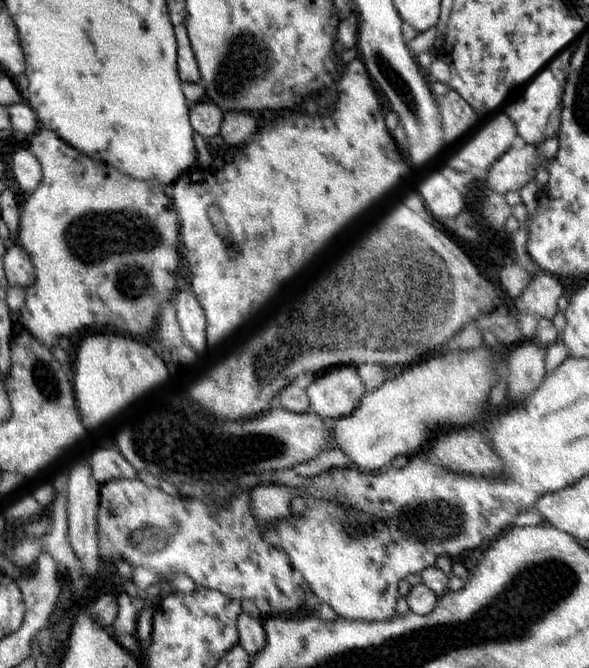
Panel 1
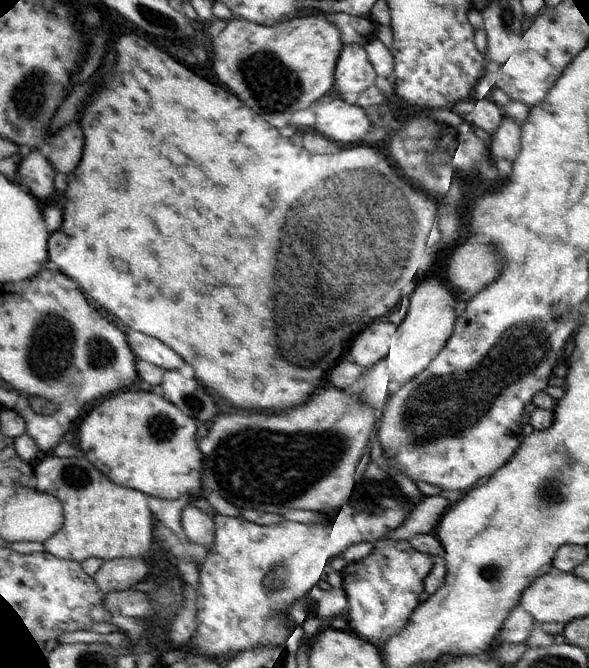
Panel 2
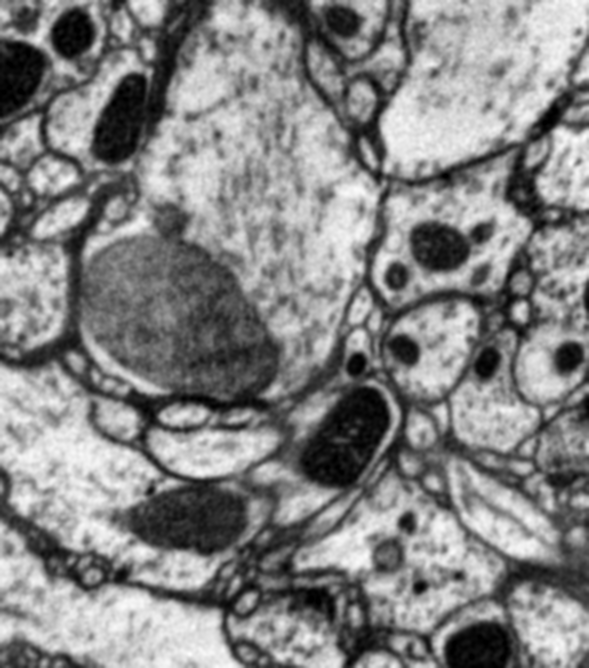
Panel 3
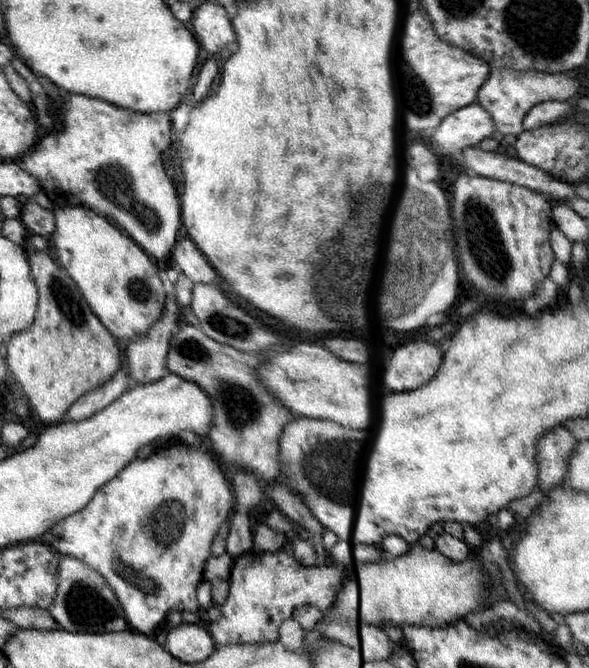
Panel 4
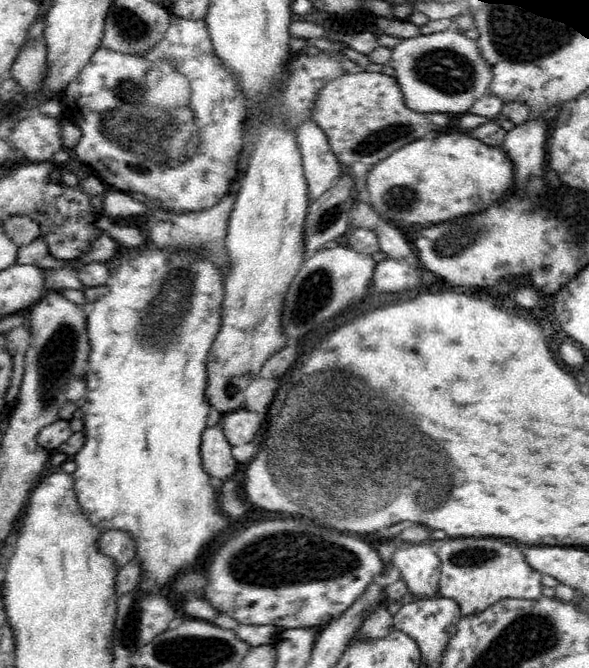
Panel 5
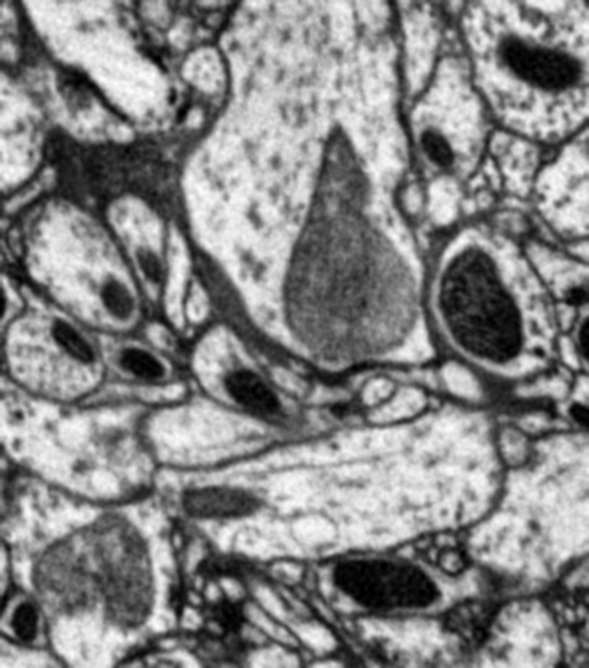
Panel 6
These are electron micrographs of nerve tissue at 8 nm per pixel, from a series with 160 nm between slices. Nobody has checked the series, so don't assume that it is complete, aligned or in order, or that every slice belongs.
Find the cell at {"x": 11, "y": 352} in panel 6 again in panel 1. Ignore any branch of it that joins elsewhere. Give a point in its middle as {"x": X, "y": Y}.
{"x": 45, "y": 442}

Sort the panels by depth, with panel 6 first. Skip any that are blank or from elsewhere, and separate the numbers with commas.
6, 5, 4, 3, 2, 1

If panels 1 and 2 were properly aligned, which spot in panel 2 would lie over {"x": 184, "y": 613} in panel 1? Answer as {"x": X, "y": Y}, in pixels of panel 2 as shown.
{"x": 368, "y": 577}

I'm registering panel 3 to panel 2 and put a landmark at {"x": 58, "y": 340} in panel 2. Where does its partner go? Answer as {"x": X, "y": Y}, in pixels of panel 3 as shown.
{"x": 430, "y": 240}

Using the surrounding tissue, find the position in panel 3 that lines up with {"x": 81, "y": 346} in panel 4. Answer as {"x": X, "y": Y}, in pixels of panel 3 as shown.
{"x": 472, "y": 399}

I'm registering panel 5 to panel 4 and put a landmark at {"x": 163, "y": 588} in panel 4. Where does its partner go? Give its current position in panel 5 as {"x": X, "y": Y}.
{"x": 117, "y": 120}

